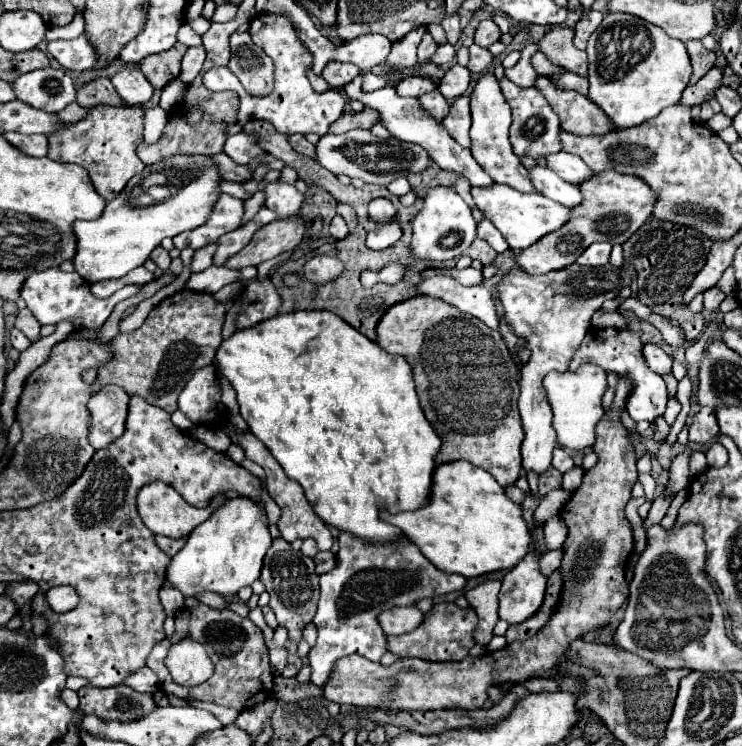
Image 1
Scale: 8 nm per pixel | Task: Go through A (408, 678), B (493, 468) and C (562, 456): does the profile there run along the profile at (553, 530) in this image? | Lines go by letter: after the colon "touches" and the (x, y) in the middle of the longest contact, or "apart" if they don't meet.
A: touches (566, 527)
B: apart
C: apart

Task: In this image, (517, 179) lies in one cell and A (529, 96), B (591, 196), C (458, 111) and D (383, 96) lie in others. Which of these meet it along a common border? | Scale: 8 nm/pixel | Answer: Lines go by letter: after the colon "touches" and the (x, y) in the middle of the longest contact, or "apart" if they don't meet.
A: touches (511, 120)
B: apart
C: touches (471, 122)
D: touches (480, 165)

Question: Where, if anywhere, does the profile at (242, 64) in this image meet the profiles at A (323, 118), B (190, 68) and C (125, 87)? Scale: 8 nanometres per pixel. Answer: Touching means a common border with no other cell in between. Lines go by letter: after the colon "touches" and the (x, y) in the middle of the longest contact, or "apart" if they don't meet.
A: touches (268, 57)
B: apart
C: apart

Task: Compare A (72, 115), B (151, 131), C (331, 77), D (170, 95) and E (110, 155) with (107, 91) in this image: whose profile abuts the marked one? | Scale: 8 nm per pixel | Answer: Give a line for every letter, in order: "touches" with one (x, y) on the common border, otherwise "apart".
A: touches (81, 105)
B: apart
C: apart
D: apart
E: touches (108, 105)

